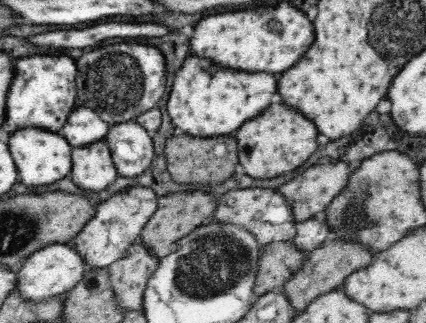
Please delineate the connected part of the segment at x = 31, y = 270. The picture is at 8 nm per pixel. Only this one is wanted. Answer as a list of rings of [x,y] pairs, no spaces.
[[[51,243],[29,255],[16,276],[16,288],[29,302],[37,305],[51,296],[64,296],[84,277],[88,264],[72,243]]]

